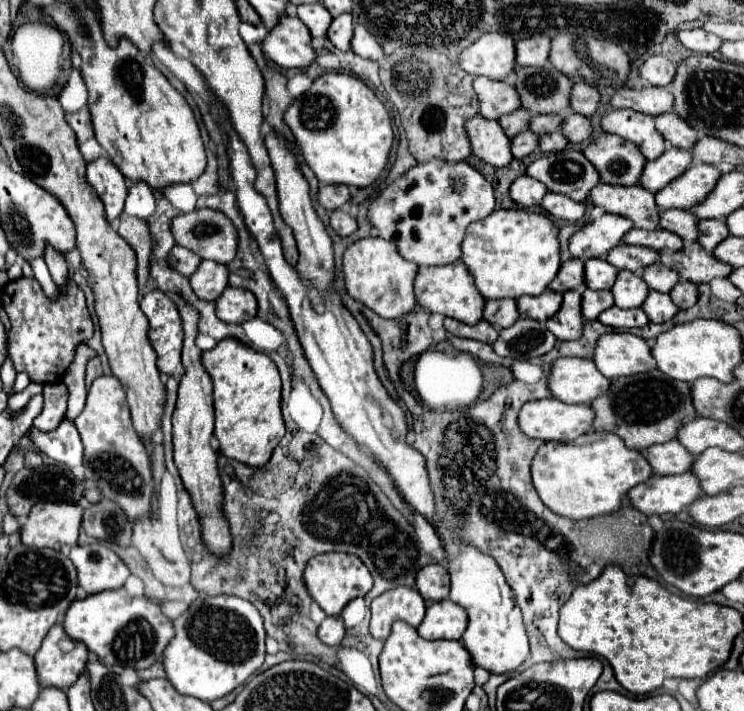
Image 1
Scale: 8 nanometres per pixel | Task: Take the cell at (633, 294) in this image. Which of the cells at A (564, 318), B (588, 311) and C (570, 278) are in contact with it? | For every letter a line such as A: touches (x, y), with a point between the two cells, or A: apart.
A: apart
B: touches (612, 296)
C: apart

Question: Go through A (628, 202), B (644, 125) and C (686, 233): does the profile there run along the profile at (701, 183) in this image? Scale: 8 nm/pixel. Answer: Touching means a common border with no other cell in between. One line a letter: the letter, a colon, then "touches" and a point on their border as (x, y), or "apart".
A: touches (656, 203)
B: apart
C: touches (676, 208)

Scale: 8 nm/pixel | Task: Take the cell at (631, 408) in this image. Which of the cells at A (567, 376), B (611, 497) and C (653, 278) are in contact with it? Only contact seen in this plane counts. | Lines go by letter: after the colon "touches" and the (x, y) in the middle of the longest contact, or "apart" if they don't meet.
A: touches (603, 394)
B: touches (621, 439)
C: apart

